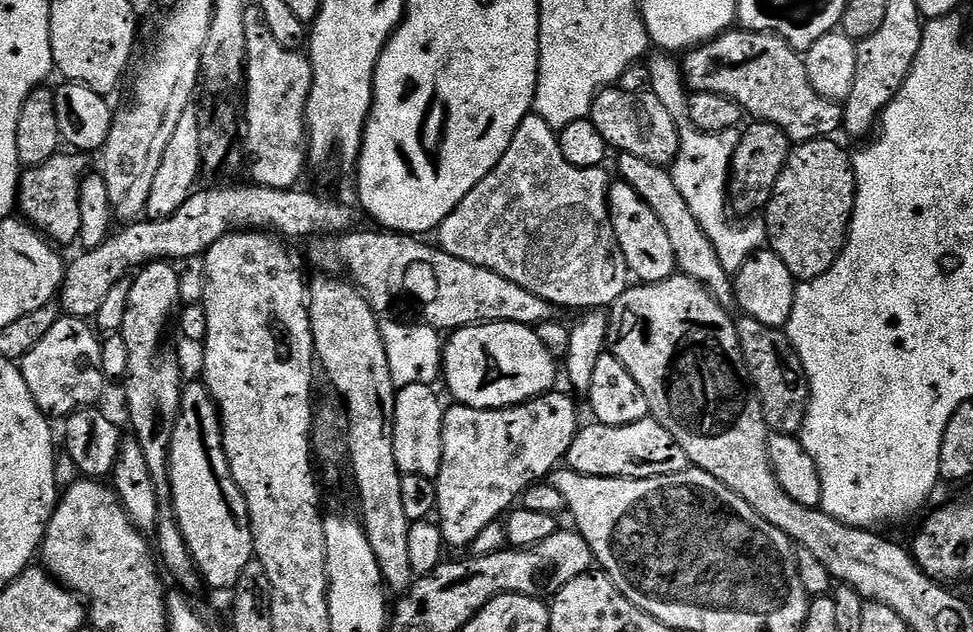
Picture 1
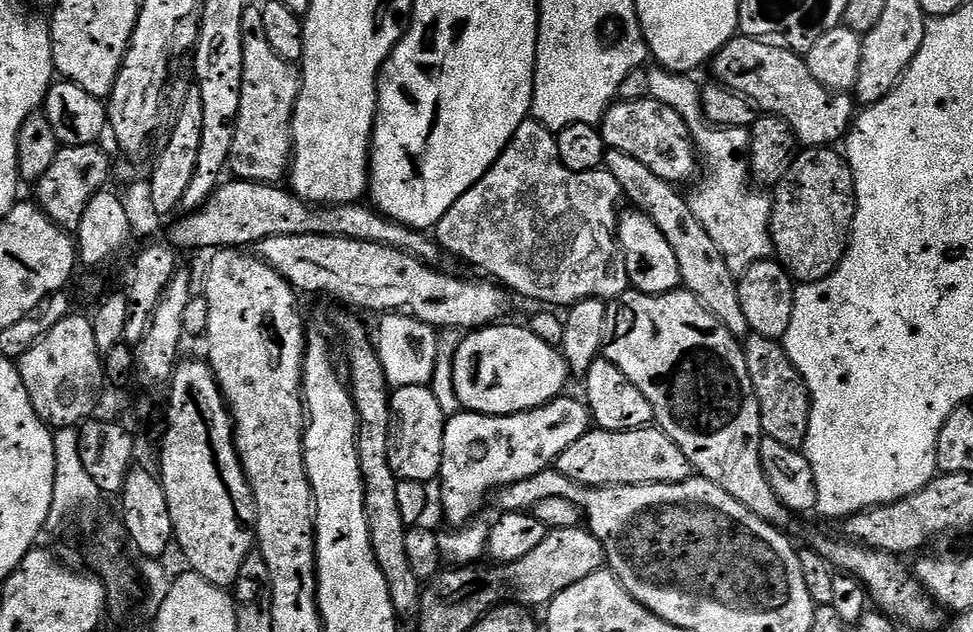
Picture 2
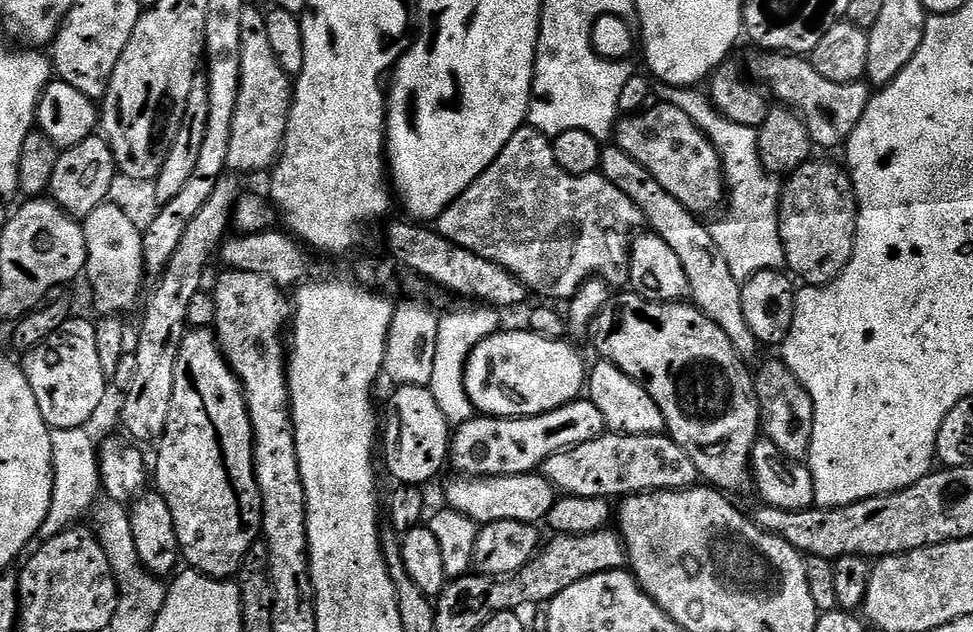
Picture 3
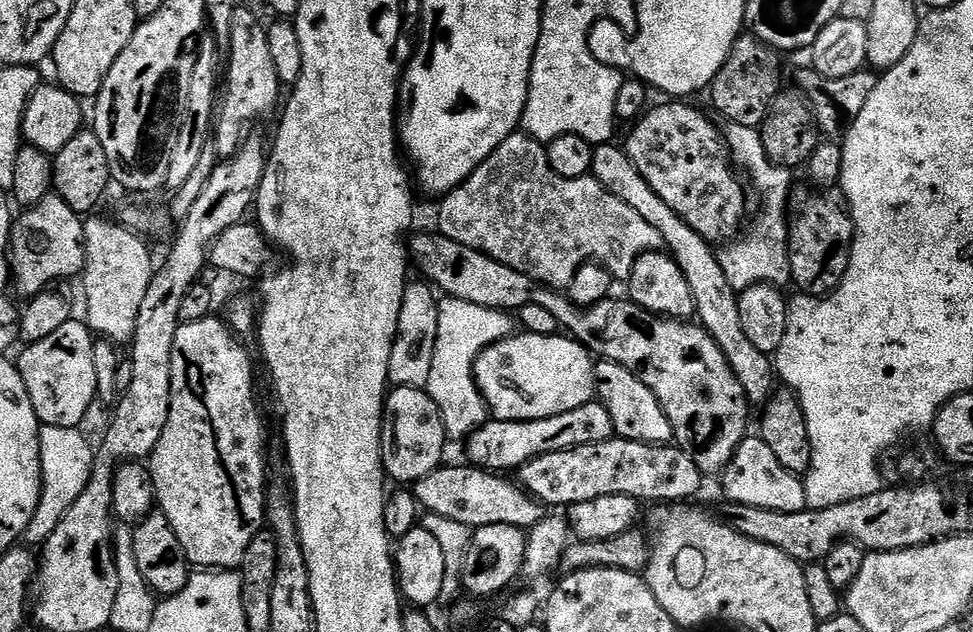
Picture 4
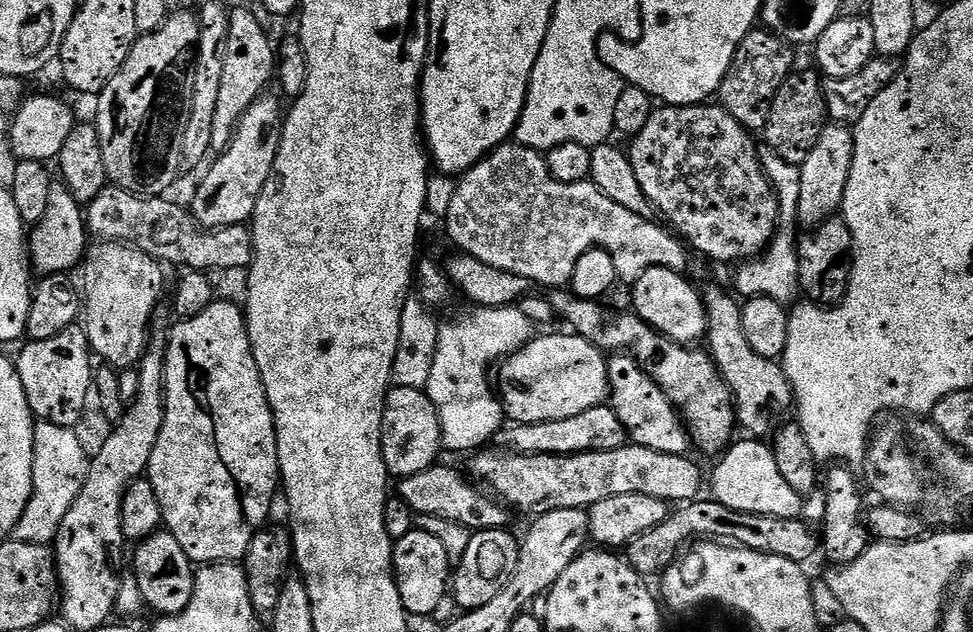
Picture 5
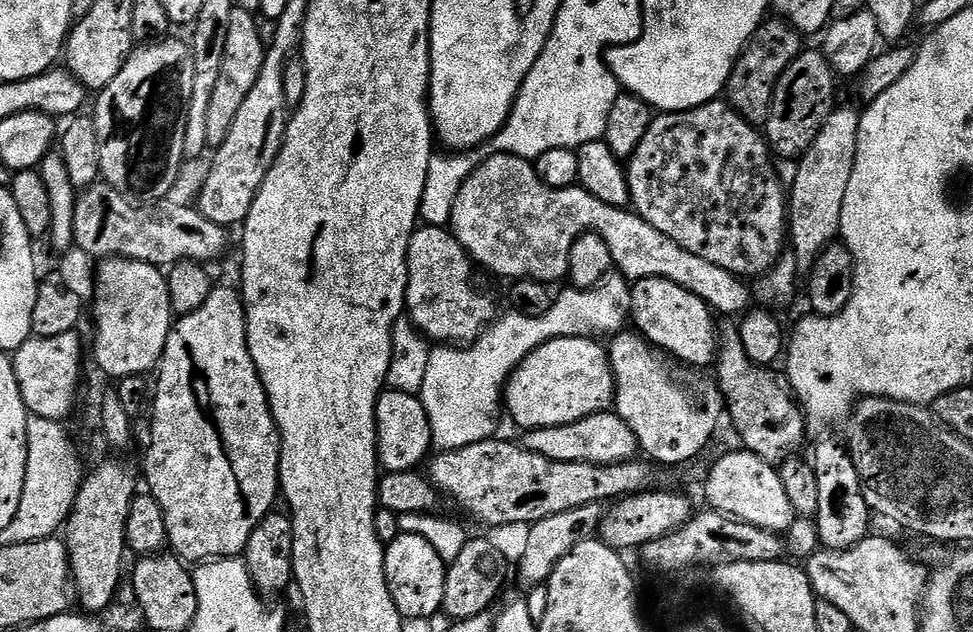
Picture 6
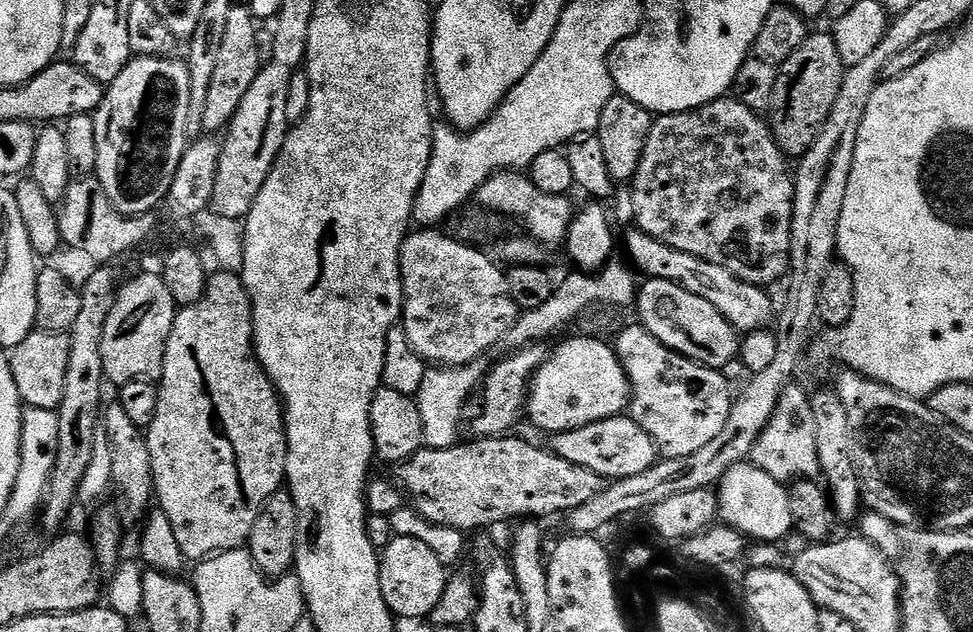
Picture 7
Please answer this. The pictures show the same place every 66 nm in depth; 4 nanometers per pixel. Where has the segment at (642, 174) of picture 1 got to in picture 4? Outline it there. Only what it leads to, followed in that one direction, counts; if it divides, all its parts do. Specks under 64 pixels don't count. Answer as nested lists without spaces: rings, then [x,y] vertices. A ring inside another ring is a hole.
[[[616,142],[595,145],[590,175],[603,188],[610,190],[614,198],[622,198],[622,202],[626,202],[630,210],[646,218],[646,222],[650,222],[650,226],[654,226],[654,230],[662,234],[667,254],[676,261],[682,274],[686,274],[686,282],[690,282],[690,290],[696,303],[695,319],[726,354],[738,382],[742,382],[742,390],[748,396],[749,405],[767,404],[774,391],[774,364],[769,353],[757,350],[742,331],[742,321],[738,314],[738,293],[734,286],[730,286],[730,281],[722,271],[717,249],[700,234],[690,230],[690,226],[686,226],[686,222],[682,222],[682,218],[678,218],[678,214],[674,214],[674,210],[670,210],[670,206],[666,206],[666,202],[662,202],[662,198],[658,198],[654,190],[650,190],[650,182],[646,182],[646,178],[638,174],[638,166],[634,166],[627,151],[621,145],[619,148]]]

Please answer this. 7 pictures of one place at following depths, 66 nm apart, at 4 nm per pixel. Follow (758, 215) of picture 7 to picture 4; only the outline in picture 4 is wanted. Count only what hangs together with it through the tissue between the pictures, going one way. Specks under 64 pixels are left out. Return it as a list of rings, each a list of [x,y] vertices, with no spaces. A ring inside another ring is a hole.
[[[664,102],[668,104],[660,104],[649,107],[639,120],[635,121],[632,133],[628,136],[628,144],[626,143],[626,151],[628,157],[634,162],[634,166],[638,166],[638,174],[642,174],[642,178],[646,178],[646,182],[650,182],[650,190],[654,190],[654,194],[658,194],[658,198],[662,198],[662,202],[666,202],[666,206],[670,206],[670,210],[674,210],[674,214],[678,214],[678,218],[682,218],[682,222],[686,222],[686,226],[690,226],[690,230],[694,230],[707,240],[713,246],[723,245],[725,242],[731,242],[741,235],[740,227],[744,224],[744,203],[747,202],[748,196],[744,193],[745,181],[742,179],[741,173],[735,164],[732,163],[732,151],[728,149],[728,143],[724,140],[723,131],[708,116],[703,116],[696,108],[691,108],[688,102]]]

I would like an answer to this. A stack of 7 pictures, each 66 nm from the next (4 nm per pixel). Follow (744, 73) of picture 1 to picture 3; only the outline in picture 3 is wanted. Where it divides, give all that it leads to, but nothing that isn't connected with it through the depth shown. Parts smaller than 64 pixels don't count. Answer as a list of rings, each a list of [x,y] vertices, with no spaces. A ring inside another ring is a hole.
[[[767,50],[757,51],[757,56],[752,56],[746,64],[746,72],[757,85],[763,86],[773,97],[777,96],[781,105],[787,106],[793,112],[797,112],[804,119],[805,126],[808,127],[808,133],[812,139],[813,145],[820,148],[836,148],[847,145],[850,134],[854,126],[862,118],[870,99],[870,88],[864,80],[855,80],[854,82],[830,82],[814,70],[811,59],[805,58],[800,54],[790,52],[770,52]]]

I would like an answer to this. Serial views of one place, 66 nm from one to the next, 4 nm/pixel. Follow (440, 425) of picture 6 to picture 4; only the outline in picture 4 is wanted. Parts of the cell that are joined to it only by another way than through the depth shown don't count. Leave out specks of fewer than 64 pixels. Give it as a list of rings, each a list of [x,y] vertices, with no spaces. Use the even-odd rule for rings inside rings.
[[[453,296],[441,299],[439,306],[434,366],[430,366],[426,390],[442,414],[444,433],[449,441],[464,442],[490,419],[488,404],[476,384],[476,360],[492,344],[513,335],[514,320],[509,313],[490,310],[486,306],[474,306],[474,302],[462,302]]]

